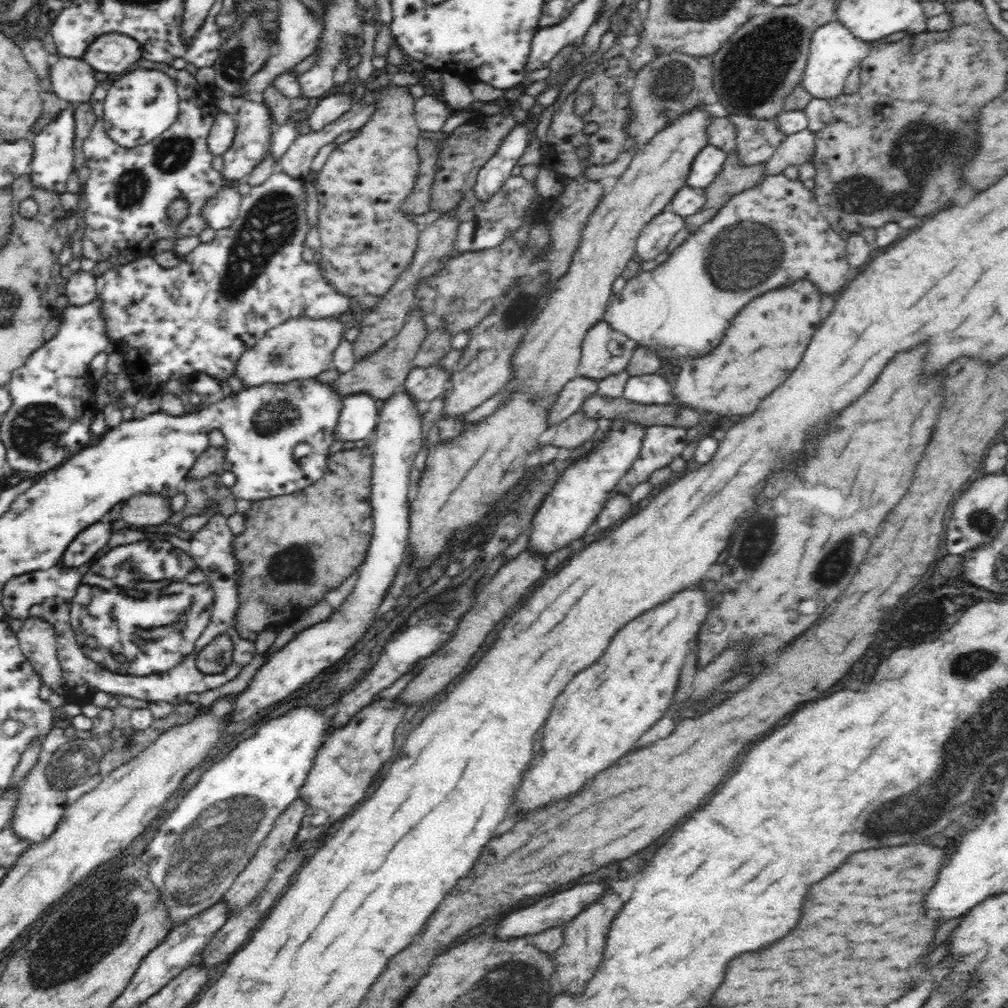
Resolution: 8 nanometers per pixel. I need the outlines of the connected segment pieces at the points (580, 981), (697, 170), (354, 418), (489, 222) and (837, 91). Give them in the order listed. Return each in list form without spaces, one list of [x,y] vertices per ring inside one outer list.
[[[604,884],[604,887],[606,890],[602,892],[600,898],[585,906],[578,916],[563,926],[562,946],[554,954],[555,964],[558,964],[560,982],[562,982],[564,990],[570,994],[580,994],[584,990],[586,982],[594,976],[596,968],[600,966],[600,958],[602,958],[604,944],[606,944],[606,934],[625,903],[610,885]]]
[[[707,145],[692,160],[690,174],[684,187],[705,189],[720,174],[720,170],[723,170],[726,160],[727,154],[720,148]]]
[[[366,393],[344,397],[332,440],[342,441],[346,446],[352,446],[357,440],[364,441],[375,432],[378,416],[374,397]]]
[[[521,176],[510,177],[488,200],[478,198],[473,192],[466,194],[456,212],[452,213],[457,221],[456,236],[452,242],[453,255],[498,246],[510,232],[517,230],[522,224],[523,216],[528,206],[532,204],[534,196],[536,196],[536,189],[532,181]]]
[[[832,20],[829,23],[825,23],[822,24],[822,26],[818,27],[811,36],[811,39],[809,40],[811,42],[811,45],[809,46],[809,57],[808,57],[808,62],[806,63],[805,66],[805,70],[803,72],[803,78],[801,81],[801,85],[803,86],[803,88],[813,97],[816,98],[818,100],[826,100],[826,101],[830,101],[830,100],[834,100],[834,98],[838,98],[841,95],[843,95],[843,87],[844,84],[846,82],[846,79],[848,78],[849,74],[851,73],[851,71],[858,66],[858,64],[864,60],[864,58],[866,58],[868,52],[872,49],[872,46],[874,46],[874,43],[879,43],[879,42],[870,42],[868,43],[868,41],[862,41],[862,39],[858,38],[858,37],[854,37],[854,35],[852,35],[852,33],[850,33],[850,31],[848,31],[848,29],[846,29],[846,27],[844,27],[844,25],[842,25],[842,23],[840,23],[840,21],[836,21],[836,20]]]

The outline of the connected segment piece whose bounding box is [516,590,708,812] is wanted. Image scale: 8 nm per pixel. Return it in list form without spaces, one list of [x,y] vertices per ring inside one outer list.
[[[702,590],[678,592],[668,602],[644,612],[638,620],[628,622],[612,638],[600,662],[572,678],[566,690],[556,698],[552,714],[544,724],[544,752],[532,758],[530,768],[524,774],[522,786],[516,794],[516,802],[522,812],[530,812],[538,806],[558,802],[562,796],[574,794],[586,784],[586,780],[594,778],[598,772],[606,770],[628,750],[632,750],[632,744],[664,716],[664,712],[668,710],[668,698],[672,698],[672,686],[676,686],[676,674],[680,674],[680,670],[684,668],[684,660],[690,652],[688,638],[692,638],[692,634],[698,636],[704,614],[708,614],[708,600],[704,598]]]

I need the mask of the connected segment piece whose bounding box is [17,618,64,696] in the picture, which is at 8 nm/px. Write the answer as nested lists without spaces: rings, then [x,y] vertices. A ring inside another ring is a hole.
[[[28,618],[17,632],[19,647],[24,656],[40,675],[41,682],[62,696],[63,670],[57,654],[56,633],[44,619]]]

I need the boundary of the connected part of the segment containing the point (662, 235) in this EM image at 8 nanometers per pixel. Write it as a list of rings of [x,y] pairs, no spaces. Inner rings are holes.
[[[668,206],[650,221],[641,230],[635,244],[634,252],[636,258],[640,258],[640,263],[650,262],[666,252],[672,238],[684,228],[684,221],[685,218],[673,214]]]

